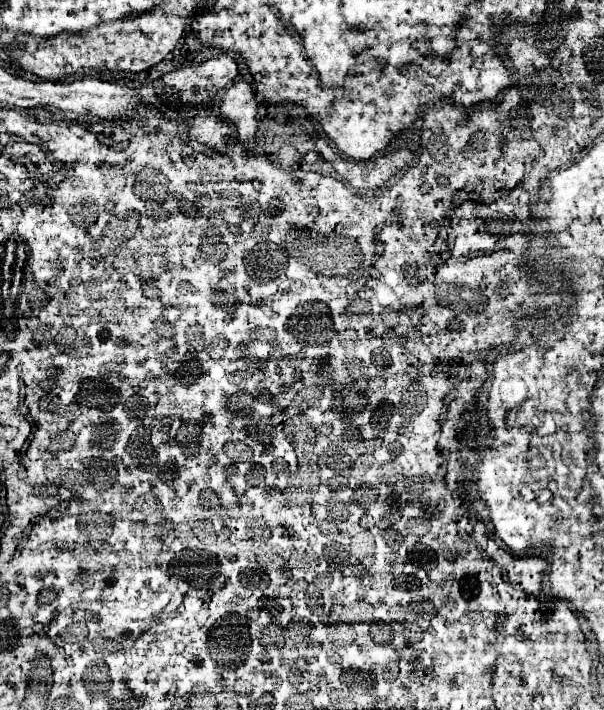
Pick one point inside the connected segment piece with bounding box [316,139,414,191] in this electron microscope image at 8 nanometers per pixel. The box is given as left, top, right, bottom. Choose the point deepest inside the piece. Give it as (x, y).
(367, 175)

